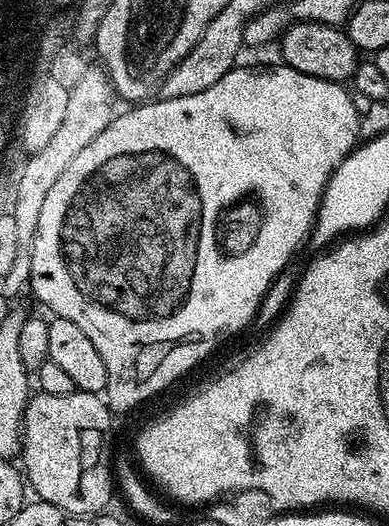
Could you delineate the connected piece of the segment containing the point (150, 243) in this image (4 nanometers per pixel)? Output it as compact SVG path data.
M237 66L231 72L227 72L222 78L218 78L218 82L214 82L214 86L210 86L210 90L202 90L202 94L186 94L182 98L156 98L151 102L140 102L129 112L121 111L115 120L110 122L110 126L106 126L106 130L102 130L102 134L98 134L98 138L94 138L94 142L90 142L90 146L86 146L86 150L82 150L82 154L78 154L78 158L74 158L74 162L70 162L70 166L66 166L66 171L58 178L58 182L54 182L50 194L46 198L46 203L42 206L42 214L39 215L38 230L34 242L30 246L30 255L32 257L32 279L30 281L30 292L33 292L42 303L48 308L53 308L56 316L65 316L68 320L77 320L88 329L91 337L95 340L98 350L102 354L110 369L110 403L113 409L132 408L136 404L136 400L148 400L151 396L159 394L163 388L168 388L175 382L179 376L184 376L199 360L204 360L216 348L219 340L224 340L227 336L235 334L239 328L244 328L248 323L253 323L254 317L259 310L260 301L267 294L268 288L273 280L285 271L288 267L288 259L296 252L296 247L303 240L309 239L310 233L316 223L316 214L320 210L320 199L324 197L324 188L328 184L328 179L332 177L336 167L350 155L357 147L359 132L359 124L361 113L356 111L356 102L353 93L347 92L343 83L335 80L323 80L322 78L314 78L310 74L302 74L298 70L287 66L279 66L280 68L243 68Z

